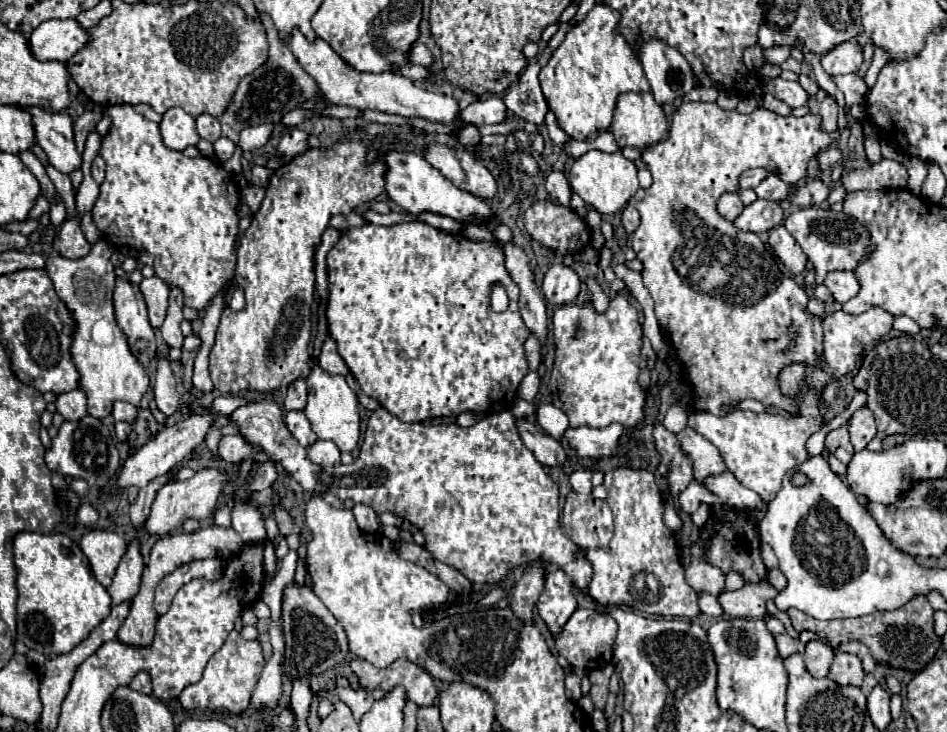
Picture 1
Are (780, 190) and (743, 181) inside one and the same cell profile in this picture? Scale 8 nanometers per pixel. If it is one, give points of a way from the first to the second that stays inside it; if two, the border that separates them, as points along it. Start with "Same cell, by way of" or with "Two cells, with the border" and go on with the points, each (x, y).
Two cells, with the border (754, 189), (766, 178), (769, 171)

